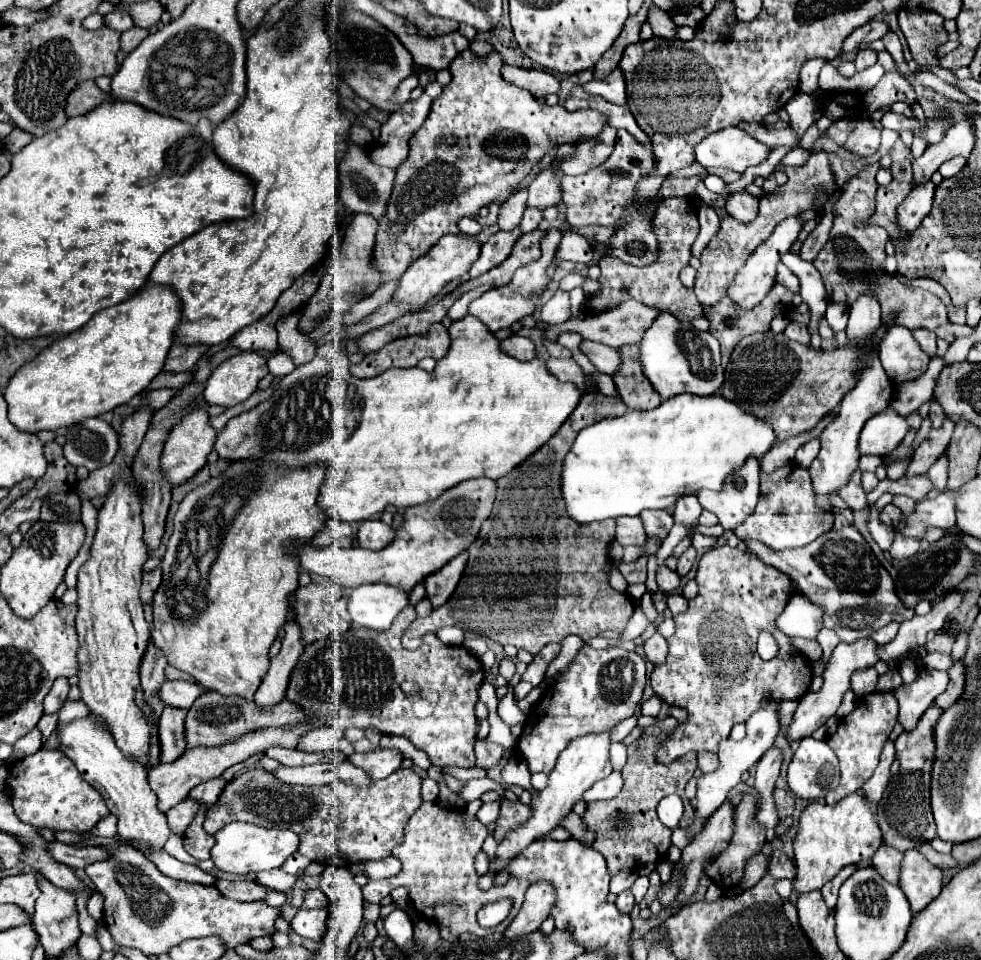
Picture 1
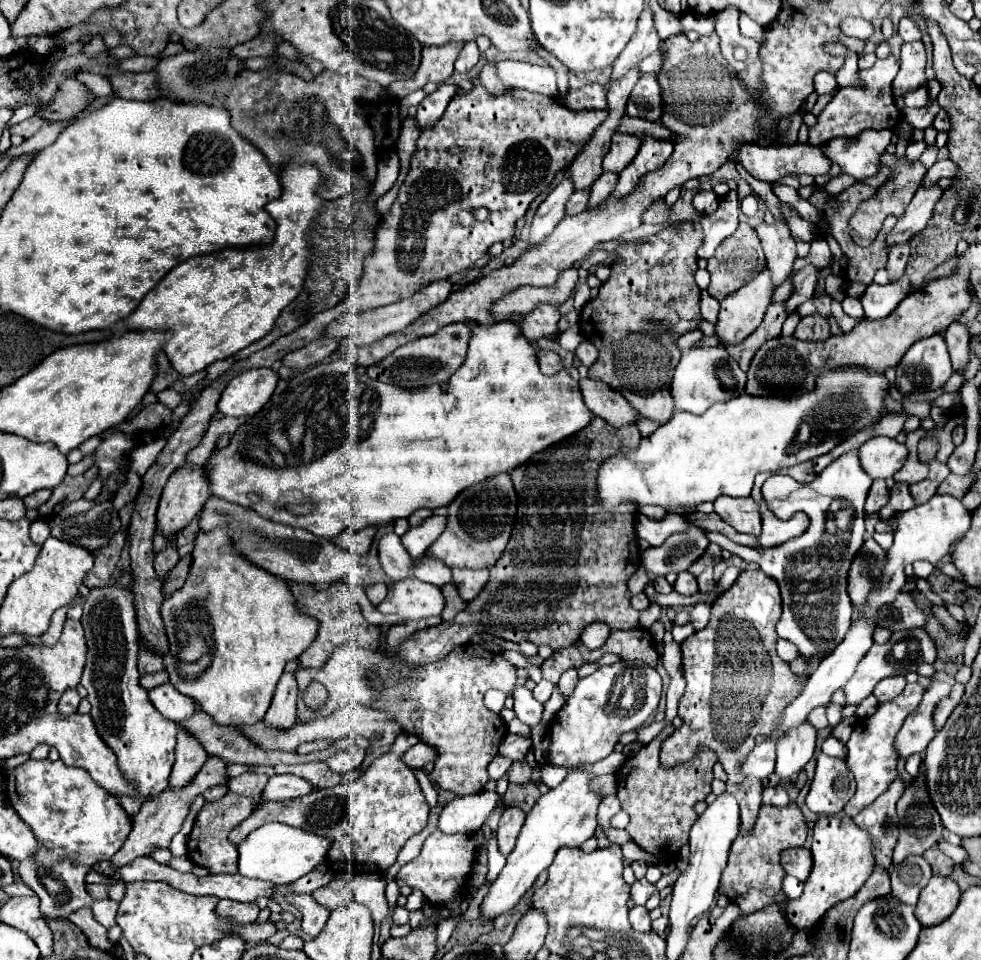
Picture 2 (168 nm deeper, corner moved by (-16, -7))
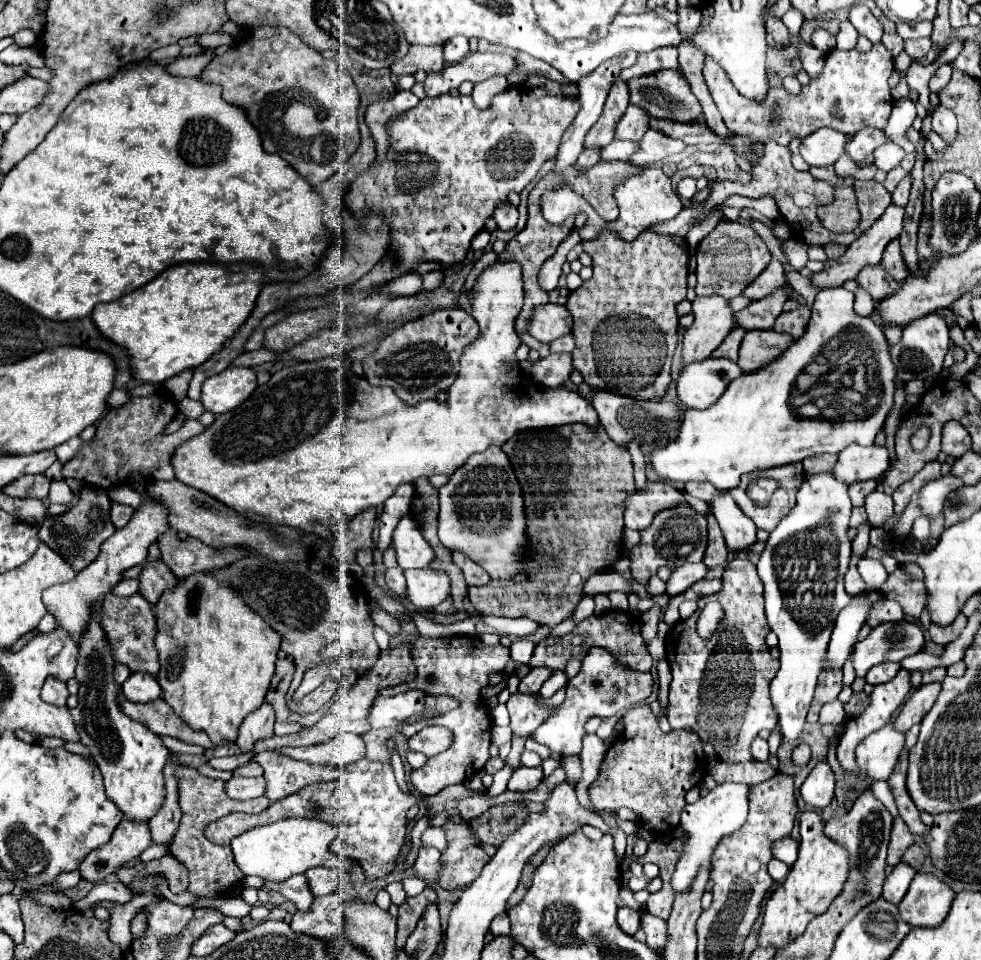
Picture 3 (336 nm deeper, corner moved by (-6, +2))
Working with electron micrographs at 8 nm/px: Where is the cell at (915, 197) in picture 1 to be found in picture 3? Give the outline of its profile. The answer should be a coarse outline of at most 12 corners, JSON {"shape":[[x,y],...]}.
{"shape":[[866,266],[858,284],[874,302],[894,294],[900,284],[878,266]]}

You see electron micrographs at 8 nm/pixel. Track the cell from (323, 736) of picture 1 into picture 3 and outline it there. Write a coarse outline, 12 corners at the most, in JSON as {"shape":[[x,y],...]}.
{"shape":[[296,722],[274,726],[276,736],[296,734],[302,726]]}

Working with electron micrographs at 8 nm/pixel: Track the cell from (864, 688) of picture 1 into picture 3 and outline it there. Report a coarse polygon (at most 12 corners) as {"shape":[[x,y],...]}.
{"shape":[[876,664],[868,670],[868,684],[882,684],[896,676],[900,664]]}

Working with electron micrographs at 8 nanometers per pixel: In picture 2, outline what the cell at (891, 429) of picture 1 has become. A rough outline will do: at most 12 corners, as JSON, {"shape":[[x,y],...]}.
{"shape":[[874,437],[860,447],[872,479],[892,477],[904,465],[906,445]]}

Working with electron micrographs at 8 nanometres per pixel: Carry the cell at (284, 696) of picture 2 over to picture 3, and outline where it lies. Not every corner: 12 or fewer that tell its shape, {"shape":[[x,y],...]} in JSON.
{"shape":[[264,702],[242,722],[236,746],[252,752],[274,736],[274,710]]}

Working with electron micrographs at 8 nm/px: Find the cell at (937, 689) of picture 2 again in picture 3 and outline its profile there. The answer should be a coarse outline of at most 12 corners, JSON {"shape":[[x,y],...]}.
{"shape":[[892,724],[866,736],[856,748],[860,776],[886,780],[904,734]]}

